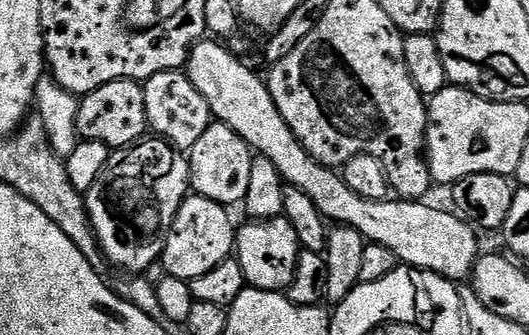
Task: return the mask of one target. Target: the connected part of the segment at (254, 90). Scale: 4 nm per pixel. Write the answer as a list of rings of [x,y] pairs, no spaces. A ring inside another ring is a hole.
[[[216,38],[199,40],[188,55],[186,75],[198,90],[198,94],[202,94],[202,98],[206,98],[206,106],[210,106],[213,117],[219,123],[230,126],[230,130],[234,130],[234,134],[238,134],[248,143],[248,147],[252,149],[253,153],[270,158],[270,162],[274,162],[274,166],[278,166],[278,174],[284,179],[285,185],[302,190],[302,194],[306,194],[306,198],[310,198],[310,202],[314,202],[314,206],[318,206],[325,221],[336,226],[358,230],[363,234],[367,243],[381,244],[394,250],[396,259],[401,265],[424,268],[427,272],[437,272],[440,276],[445,276],[447,280],[453,282],[464,282],[471,277],[472,270],[476,267],[476,261],[482,252],[479,242],[476,241],[478,232],[473,225],[457,215],[455,211],[443,212],[440,208],[431,208],[430,205],[424,204],[428,202],[403,198],[371,200],[354,194],[354,190],[350,190],[350,186],[346,186],[343,175],[337,169],[322,166],[322,162],[315,160],[302,146],[302,142],[298,142],[298,138],[294,138],[290,126],[286,126],[282,114],[278,114],[278,106],[274,106],[274,98],[270,94],[265,77],[259,76],[250,65],[243,64],[240,61],[241,57],[233,52],[231,47],[224,45],[223,48],[220,44],[223,43]]]

